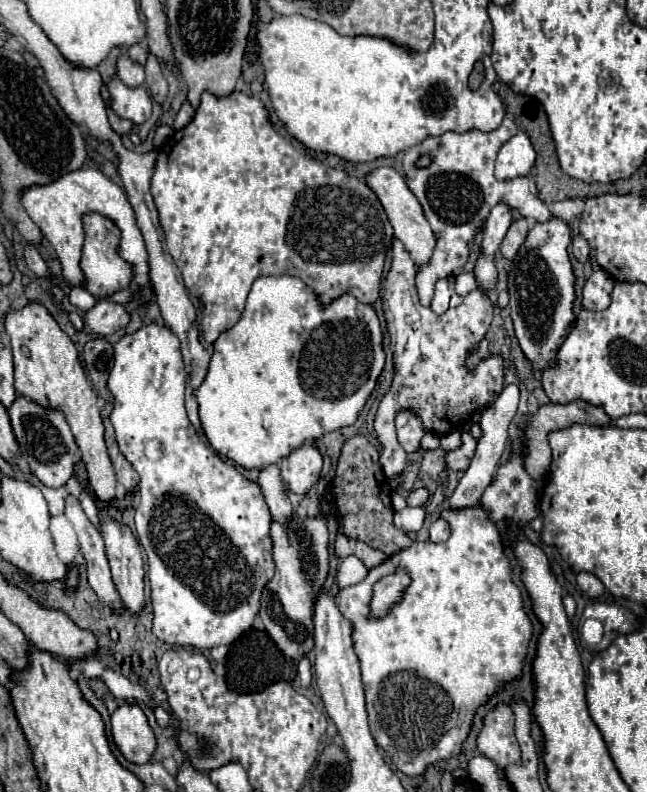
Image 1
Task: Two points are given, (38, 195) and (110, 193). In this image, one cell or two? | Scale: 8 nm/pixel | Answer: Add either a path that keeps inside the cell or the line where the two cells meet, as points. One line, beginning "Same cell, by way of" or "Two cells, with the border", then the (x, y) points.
Same cell, by way of (73, 193)

